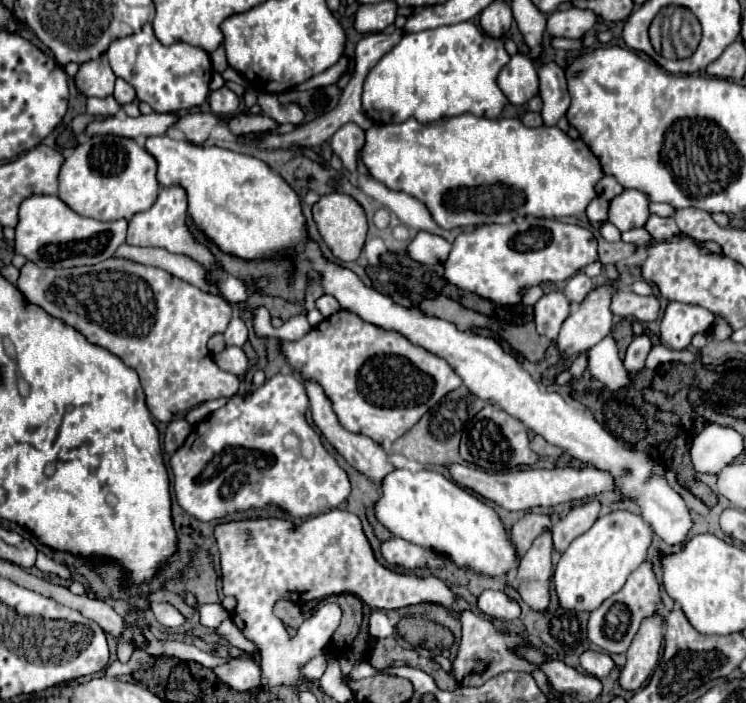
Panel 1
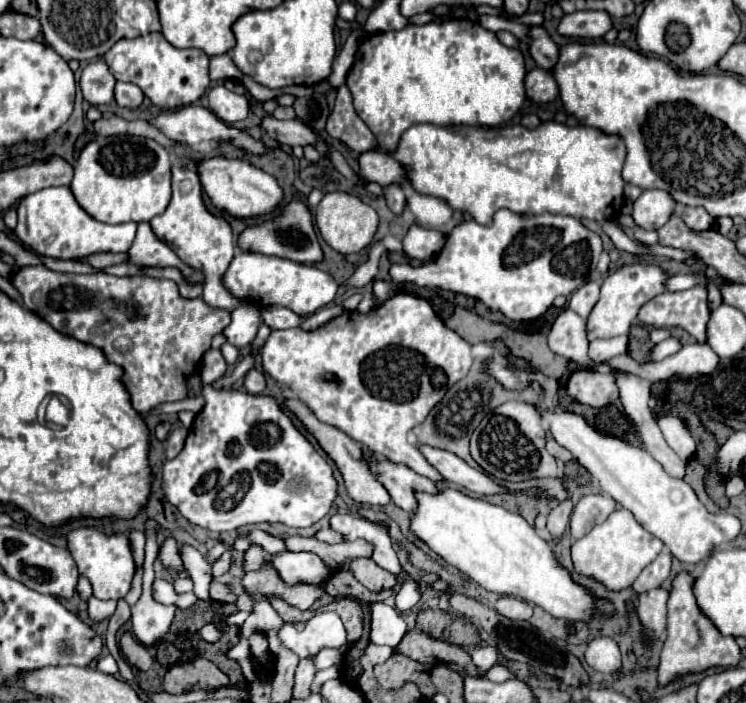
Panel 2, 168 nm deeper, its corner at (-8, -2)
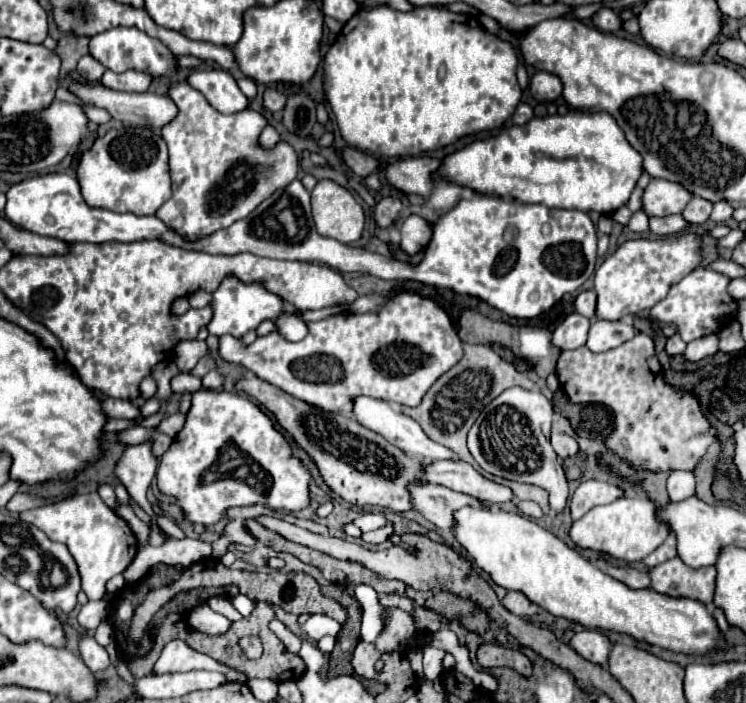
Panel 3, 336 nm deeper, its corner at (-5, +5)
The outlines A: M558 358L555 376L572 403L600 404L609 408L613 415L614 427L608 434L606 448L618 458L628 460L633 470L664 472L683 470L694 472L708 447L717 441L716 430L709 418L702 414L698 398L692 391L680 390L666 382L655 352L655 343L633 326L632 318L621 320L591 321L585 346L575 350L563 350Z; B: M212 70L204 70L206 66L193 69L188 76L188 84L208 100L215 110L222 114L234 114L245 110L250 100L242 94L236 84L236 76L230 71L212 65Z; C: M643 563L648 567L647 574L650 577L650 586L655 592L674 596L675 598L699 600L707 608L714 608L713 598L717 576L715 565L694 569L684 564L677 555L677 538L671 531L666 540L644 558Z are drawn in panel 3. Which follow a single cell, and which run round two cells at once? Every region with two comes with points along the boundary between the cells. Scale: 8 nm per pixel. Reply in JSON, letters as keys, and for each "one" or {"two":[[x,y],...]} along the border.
{"A":{"two":[[637,331],[623,343],[605,351],[594,352],[585,346]]},"B":"one","C":{"two":[[676,554],[673,558],[648,569]]}}

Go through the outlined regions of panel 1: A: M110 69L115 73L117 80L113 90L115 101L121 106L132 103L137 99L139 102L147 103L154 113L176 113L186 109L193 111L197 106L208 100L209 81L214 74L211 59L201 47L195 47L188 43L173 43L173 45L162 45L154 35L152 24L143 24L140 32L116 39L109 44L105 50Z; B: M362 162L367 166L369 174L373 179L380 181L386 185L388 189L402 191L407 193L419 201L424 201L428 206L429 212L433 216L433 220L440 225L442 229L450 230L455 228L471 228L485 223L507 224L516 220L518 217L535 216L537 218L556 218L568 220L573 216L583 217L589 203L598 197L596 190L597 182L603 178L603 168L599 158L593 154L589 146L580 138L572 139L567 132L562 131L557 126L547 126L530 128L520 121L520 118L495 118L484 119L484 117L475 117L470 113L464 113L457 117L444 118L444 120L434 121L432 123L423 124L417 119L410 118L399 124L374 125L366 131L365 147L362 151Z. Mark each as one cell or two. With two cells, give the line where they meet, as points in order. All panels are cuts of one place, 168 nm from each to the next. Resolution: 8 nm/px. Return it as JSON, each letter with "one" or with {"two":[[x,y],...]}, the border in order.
{"A":{"two":[[117,78],[122,78],[134,90],[136,98]]},"B":"one"}

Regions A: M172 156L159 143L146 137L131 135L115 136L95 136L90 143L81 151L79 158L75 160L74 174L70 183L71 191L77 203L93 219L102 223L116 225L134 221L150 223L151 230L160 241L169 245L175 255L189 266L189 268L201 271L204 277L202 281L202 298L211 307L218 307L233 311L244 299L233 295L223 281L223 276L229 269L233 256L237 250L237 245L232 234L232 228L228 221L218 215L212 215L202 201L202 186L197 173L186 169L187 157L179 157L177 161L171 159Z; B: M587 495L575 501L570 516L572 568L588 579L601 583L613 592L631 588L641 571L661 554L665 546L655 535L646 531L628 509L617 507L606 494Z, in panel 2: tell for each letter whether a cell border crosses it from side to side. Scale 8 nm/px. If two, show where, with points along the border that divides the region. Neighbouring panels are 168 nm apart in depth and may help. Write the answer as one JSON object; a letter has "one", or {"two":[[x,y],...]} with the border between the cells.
{"A":{"two":[[173,161],[171,164],[170,199],[164,210],[153,216],[148,222]]},"B":{"two":[[617,507],[604,521],[595,524],[583,536],[572,542]]}}

